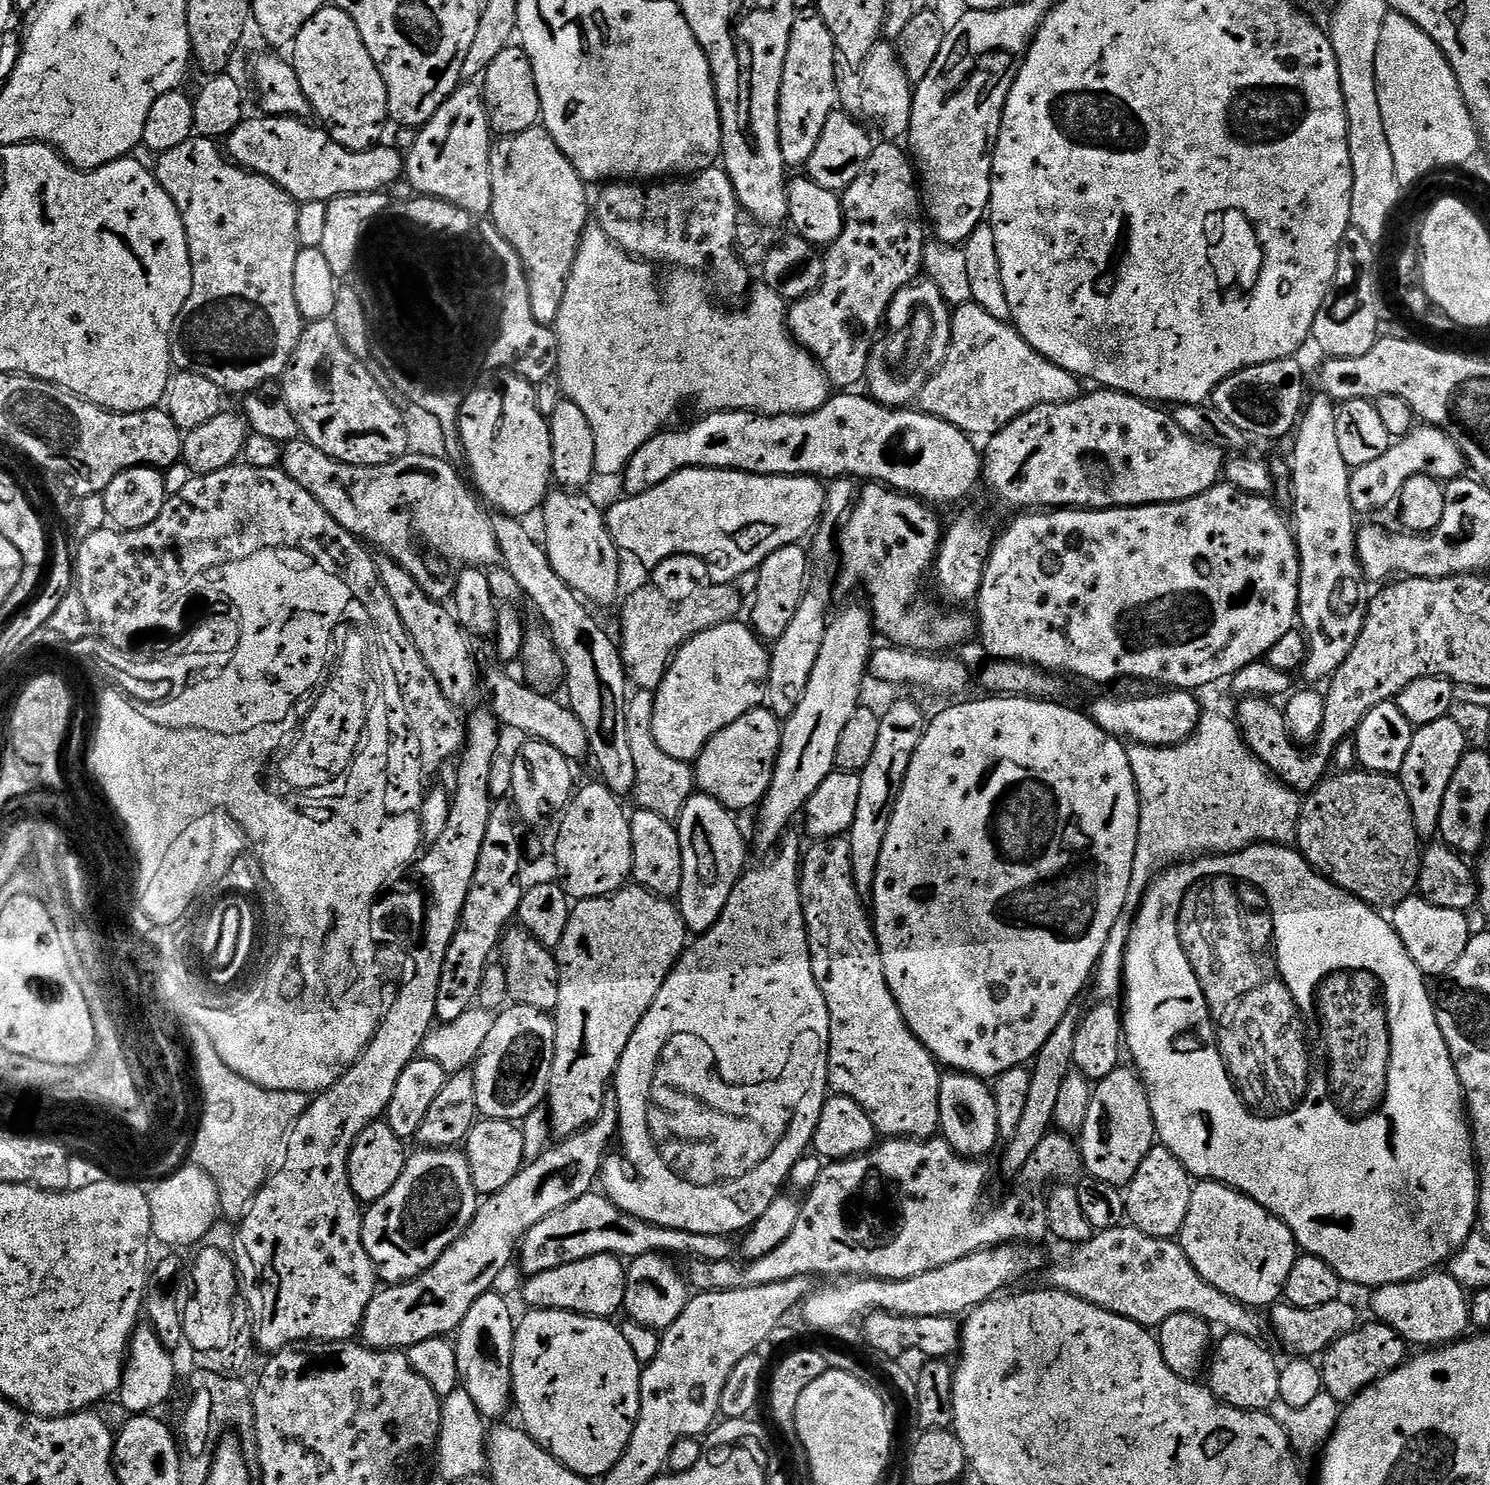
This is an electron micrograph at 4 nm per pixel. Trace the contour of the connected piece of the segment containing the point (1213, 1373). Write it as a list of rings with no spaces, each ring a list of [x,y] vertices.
[[[1226,1334],[1222,1338],[1215,1345],[1210,1367],[1206,1372],[1207,1387],[1217,1400],[1232,1408],[1267,1410],[1272,1402],[1280,1398],[1281,1365],[1276,1364],[1275,1358],[1263,1348],[1260,1340],[1235,1334]]]

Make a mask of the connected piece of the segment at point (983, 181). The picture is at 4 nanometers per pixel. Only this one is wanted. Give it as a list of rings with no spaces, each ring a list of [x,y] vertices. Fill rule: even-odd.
[[[940,52],[934,66],[930,66],[930,74],[926,74],[924,81],[915,85],[906,142],[909,144],[907,147],[919,156],[916,160],[921,164],[918,176],[922,181],[922,200],[931,227],[932,224],[936,227],[935,239],[941,244],[963,245],[985,219],[992,193],[991,151],[1000,134],[1000,120],[1004,117],[1008,95],[1023,62],[1022,57],[1014,56],[1012,52],[990,54],[986,60],[950,58],[950,54],[946,60],[946,54]]]

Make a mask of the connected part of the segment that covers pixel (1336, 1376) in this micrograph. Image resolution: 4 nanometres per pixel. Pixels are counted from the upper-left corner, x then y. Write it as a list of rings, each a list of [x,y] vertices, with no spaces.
[[[1371,1322],[1361,1323],[1350,1334],[1338,1338],[1323,1353],[1322,1375],[1324,1377],[1323,1391],[1329,1392],[1336,1401],[1353,1400],[1365,1388],[1389,1376],[1394,1369],[1405,1363],[1404,1348],[1406,1342],[1388,1324]]]

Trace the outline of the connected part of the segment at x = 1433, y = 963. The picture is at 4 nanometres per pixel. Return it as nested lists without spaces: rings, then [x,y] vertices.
[[[1413,894],[1391,909],[1390,923],[1402,938],[1410,958],[1418,965],[1425,977],[1451,973],[1452,967],[1462,958],[1470,941],[1467,915],[1458,910],[1446,910],[1434,906],[1429,900]]]

